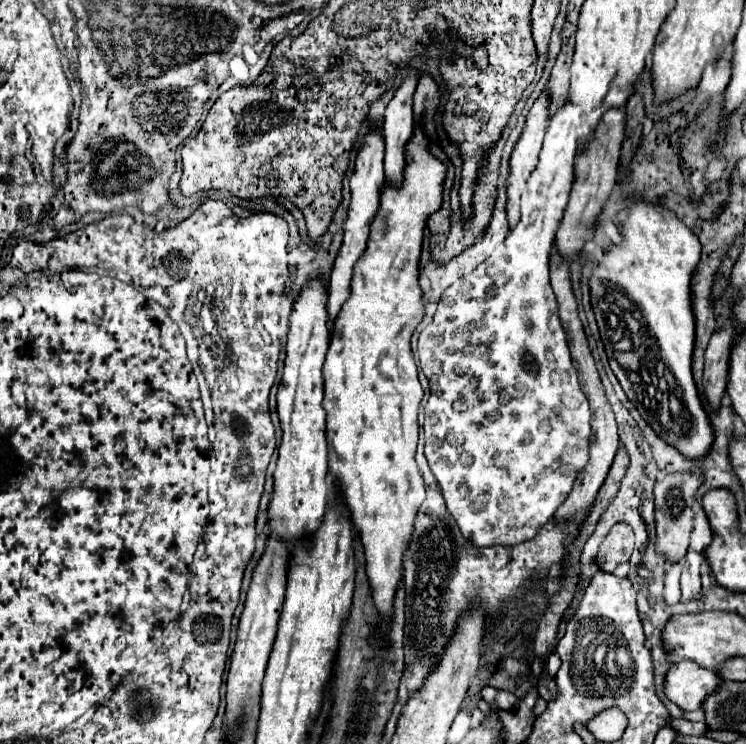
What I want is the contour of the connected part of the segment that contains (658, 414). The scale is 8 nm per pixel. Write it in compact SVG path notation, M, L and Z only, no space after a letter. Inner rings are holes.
M636 201L632 207L628 207L620 233L624 237L622 245L608 247L590 279L592 307L600 327L600 337L606 343L610 367L620 381L626 397L634 403L652 431L662 441L678 449L686 459L702 459L714 445L714 427L702 405L692 375L696 319L692 313L690 285L700 263L700 239L666 207L648 205L642 201Z

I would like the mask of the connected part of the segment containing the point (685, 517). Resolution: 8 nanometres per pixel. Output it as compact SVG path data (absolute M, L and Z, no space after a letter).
M674 473L662 477L654 487L656 497L656 553L668 563L680 563L686 557L690 535L694 531L694 495L702 483L702 477L690 473Z

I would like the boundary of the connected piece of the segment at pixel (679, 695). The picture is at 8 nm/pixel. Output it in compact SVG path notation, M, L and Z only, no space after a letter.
M688 659L676 661L666 675L666 695L684 711L696 711L720 685L720 675Z

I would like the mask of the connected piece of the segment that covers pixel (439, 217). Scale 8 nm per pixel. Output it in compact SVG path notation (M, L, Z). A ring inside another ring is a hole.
M448 199L442 203L442 207L430 215L428 219L428 229L432 233L446 233L448 231L448 217L450 217L450 203Z

